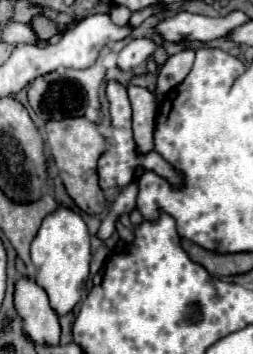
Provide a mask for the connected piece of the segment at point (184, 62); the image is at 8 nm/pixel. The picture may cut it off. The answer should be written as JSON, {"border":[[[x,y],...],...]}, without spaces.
{"border":[[[184,48],[182,52],[168,56],[166,64],[162,66],[160,74],[158,74],[158,94],[166,94],[172,88],[176,88],[190,72],[194,62],[194,50],[192,48]]]}

